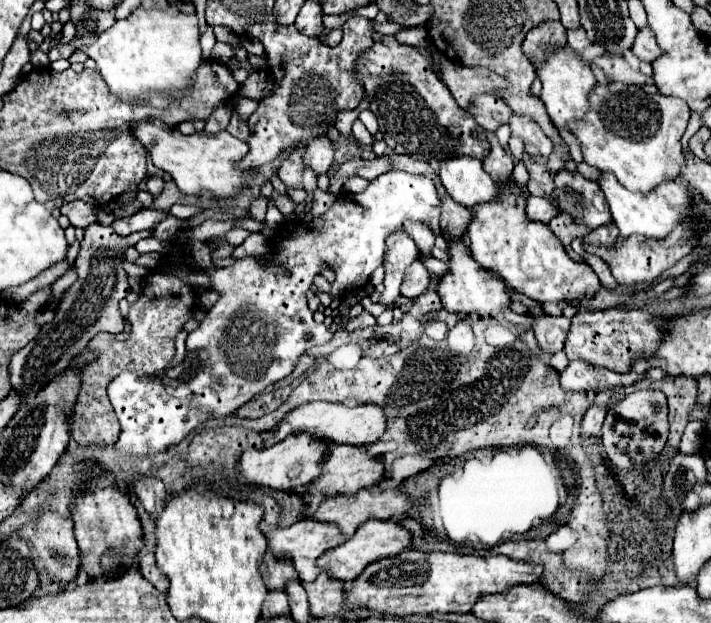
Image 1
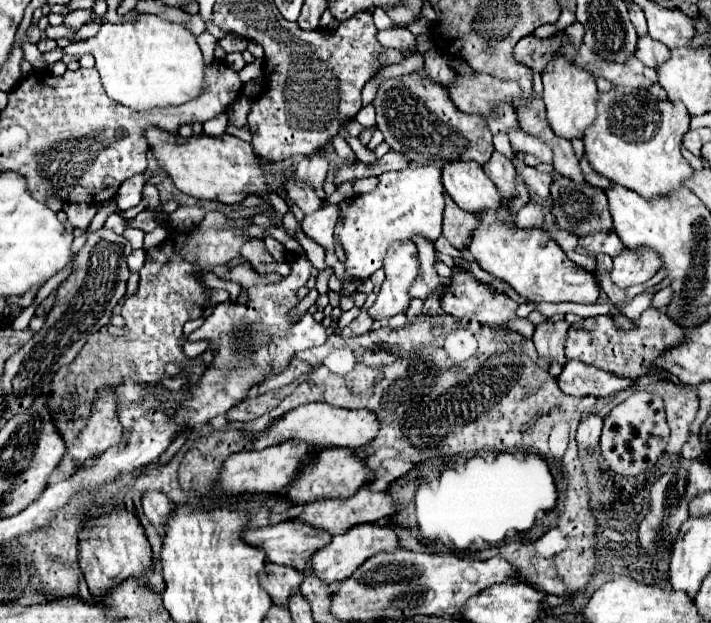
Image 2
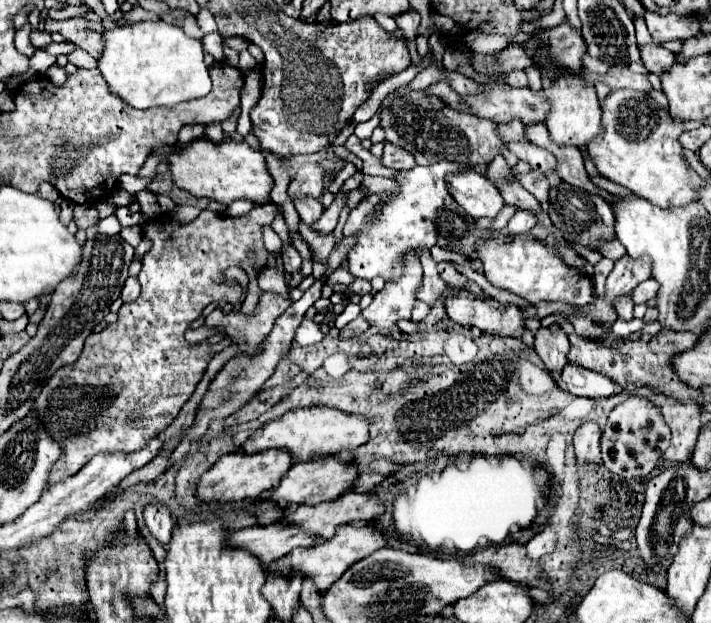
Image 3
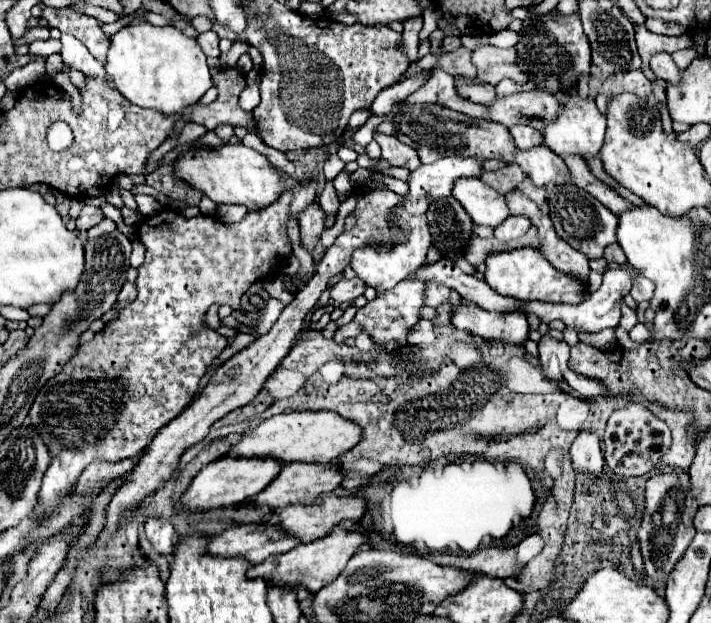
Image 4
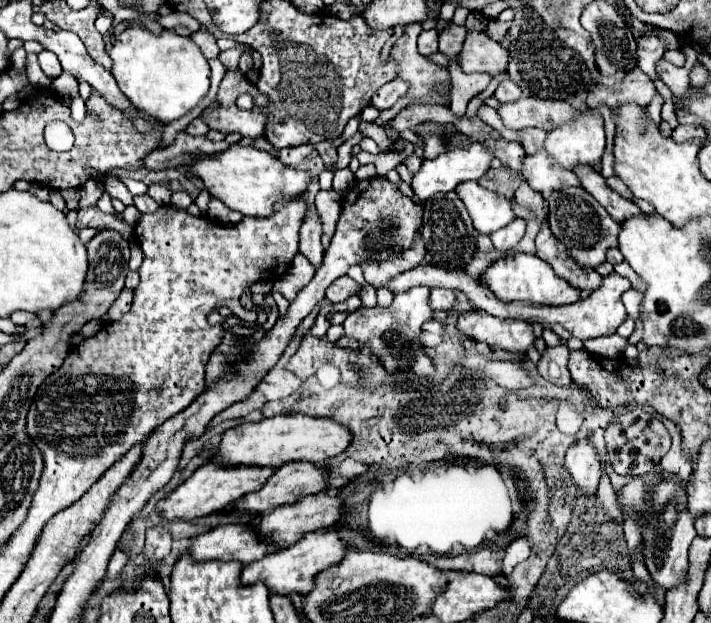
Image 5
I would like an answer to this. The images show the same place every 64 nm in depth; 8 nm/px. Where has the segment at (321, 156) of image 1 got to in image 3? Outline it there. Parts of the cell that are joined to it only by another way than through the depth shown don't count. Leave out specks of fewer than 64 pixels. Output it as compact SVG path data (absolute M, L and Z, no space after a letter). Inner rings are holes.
M318 164L300 166L288 188L290 198L294 198L296 194L306 194L314 198L318 194L324 194L324 168Z

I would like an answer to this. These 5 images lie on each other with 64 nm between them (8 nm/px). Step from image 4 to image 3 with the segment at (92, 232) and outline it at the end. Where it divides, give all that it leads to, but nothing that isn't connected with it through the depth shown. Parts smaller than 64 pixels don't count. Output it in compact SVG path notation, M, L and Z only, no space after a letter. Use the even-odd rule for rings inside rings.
M114 214L100 220L100 224L98 224L98 232L102 232L102 234L120 234L120 230L122 230L122 226Z

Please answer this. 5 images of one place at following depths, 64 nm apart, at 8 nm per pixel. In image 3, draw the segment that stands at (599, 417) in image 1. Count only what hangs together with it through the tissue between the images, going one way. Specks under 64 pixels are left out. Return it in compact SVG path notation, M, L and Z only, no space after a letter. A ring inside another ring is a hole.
M584 422L574 434L576 458L586 462L600 462L600 426L596 422Z

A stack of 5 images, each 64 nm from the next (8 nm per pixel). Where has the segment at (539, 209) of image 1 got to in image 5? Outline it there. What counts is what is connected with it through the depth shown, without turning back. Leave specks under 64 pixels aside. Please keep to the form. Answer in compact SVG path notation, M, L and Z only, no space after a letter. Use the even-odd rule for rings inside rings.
M516 218L516 220L512 220L512 224L506 224L504 228L500 228L500 232L492 234L490 238L492 238L492 244L498 250L506 252L506 250L514 248L522 240L524 232L526 232L526 220L524 218Z

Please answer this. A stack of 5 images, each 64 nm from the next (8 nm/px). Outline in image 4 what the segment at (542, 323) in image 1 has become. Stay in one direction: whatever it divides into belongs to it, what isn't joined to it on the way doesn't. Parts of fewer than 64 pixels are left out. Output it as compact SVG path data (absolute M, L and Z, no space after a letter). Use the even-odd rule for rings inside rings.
M542 336L538 342L538 358L542 362L542 372L548 378L562 380L564 370L568 368L570 346L564 340L554 340L552 336Z

